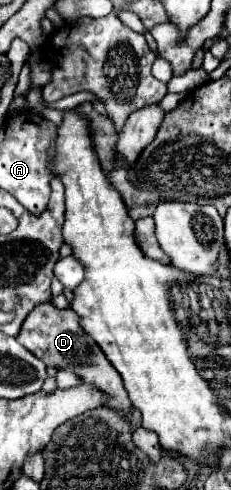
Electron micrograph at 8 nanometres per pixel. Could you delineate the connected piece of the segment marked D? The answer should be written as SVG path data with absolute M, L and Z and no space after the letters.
M53 304L35 306L35 310L23 322L21 332L17 336L17 342L23 344L37 358L41 358L47 366L55 366L59 370L75 372L83 382L97 386L101 392L105 392L109 396L109 402L107 402L109 408L121 410L121 412L129 410L131 402L129 402L129 396L123 388L123 380L121 380L119 372L109 364L109 360L105 358L101 348L95 344L95 340L91 340L85 334L85 330L79 326L77 314L71 308L59 310Z

